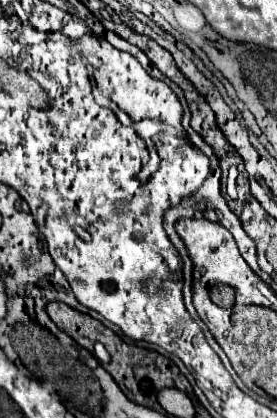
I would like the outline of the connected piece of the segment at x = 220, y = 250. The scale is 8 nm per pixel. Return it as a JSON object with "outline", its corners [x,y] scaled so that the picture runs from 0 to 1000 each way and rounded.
{"outline":[[[643,524],[628,533],[635,557],[664,577],[679,610],[700,629],[693,653],[693,720],[708,734],[708,749],[744,773],[744,782],[780,782],[780,734],[765,734],[751,687],[765,677],[816,677],[838,682],[852,696],[852,734],[895,734],[895,725],[924,725],[931,711],[931,672],[939,663],[881,629],[838,562],[823,548],[809,548],[794,533],[765,533],[751,524]]]}

